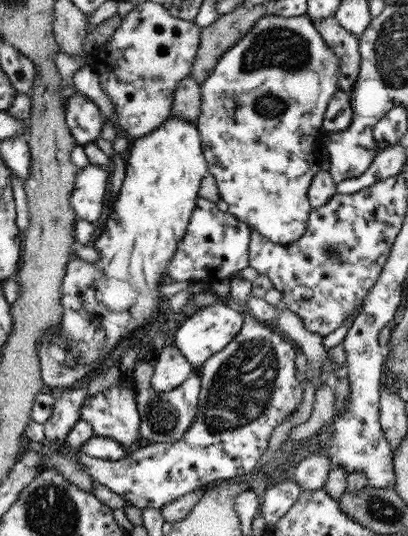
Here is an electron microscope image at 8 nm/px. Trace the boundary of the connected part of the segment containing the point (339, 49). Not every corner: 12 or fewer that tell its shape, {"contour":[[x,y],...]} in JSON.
{"contour":[[334,16],[313,20],[342,61],[339,89],[350,92],[360,72],[360,38]]}

